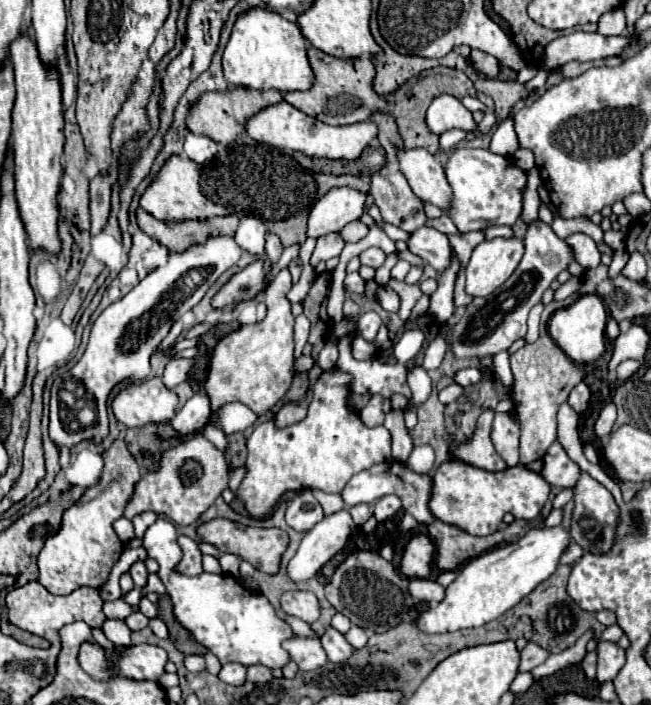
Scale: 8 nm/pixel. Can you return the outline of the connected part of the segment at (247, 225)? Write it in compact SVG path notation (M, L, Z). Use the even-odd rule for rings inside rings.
M241 217L241 223L235 235L235 243L245 253L253 257L263 257L265 255L265 235L267 235L267 229L263 221L255 217Z

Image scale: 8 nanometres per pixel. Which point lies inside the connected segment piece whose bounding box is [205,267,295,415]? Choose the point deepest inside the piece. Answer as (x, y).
(254, 365)

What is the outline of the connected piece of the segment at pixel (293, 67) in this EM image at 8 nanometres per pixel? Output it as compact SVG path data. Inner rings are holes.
M251 9L239 15L223 53L223 73L231 87L259 91L277 89L281 93L307 91L315 81L307 59L307 39L303 37L299 25L267 9Z

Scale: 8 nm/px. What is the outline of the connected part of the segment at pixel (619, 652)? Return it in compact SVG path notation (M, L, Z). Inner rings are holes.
M603 641L599 643L599 661L597 661L597 683L603 685L607 681L613 681L619 669L623 667L625 661L625 651L617 647L615 643Z

